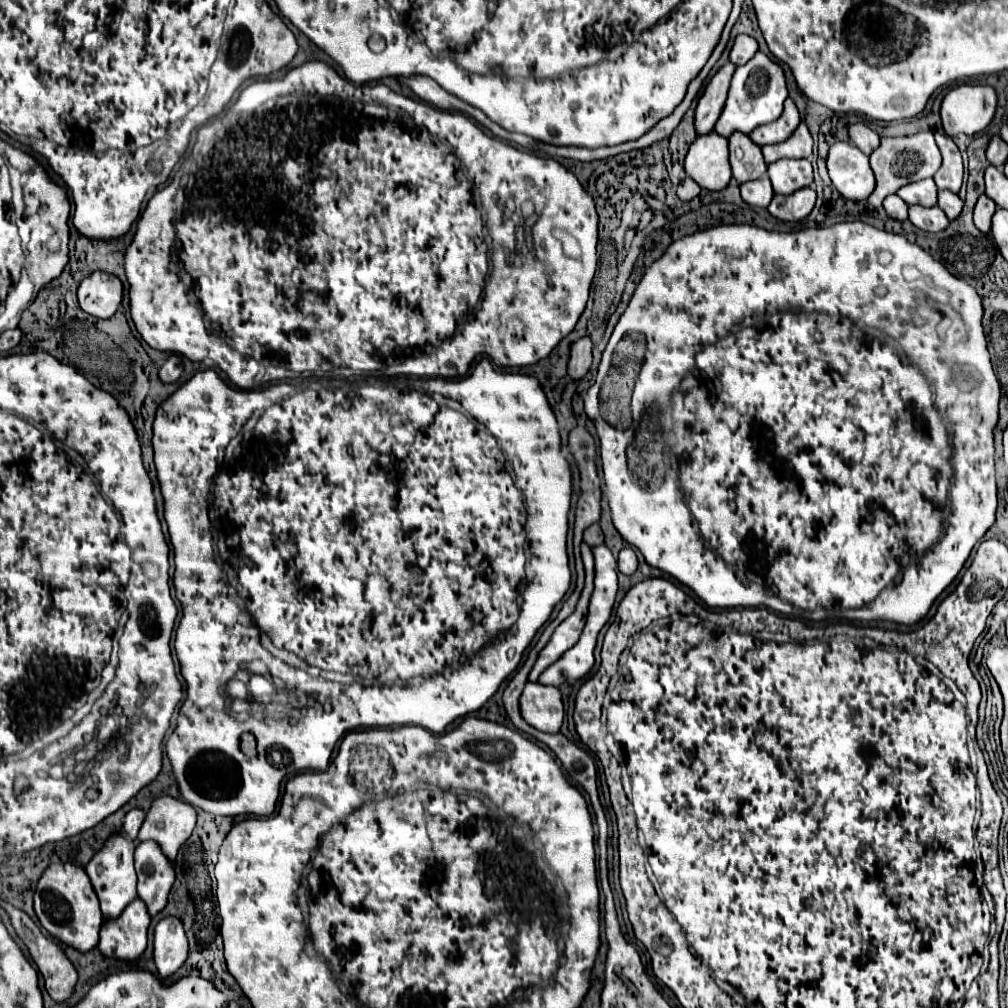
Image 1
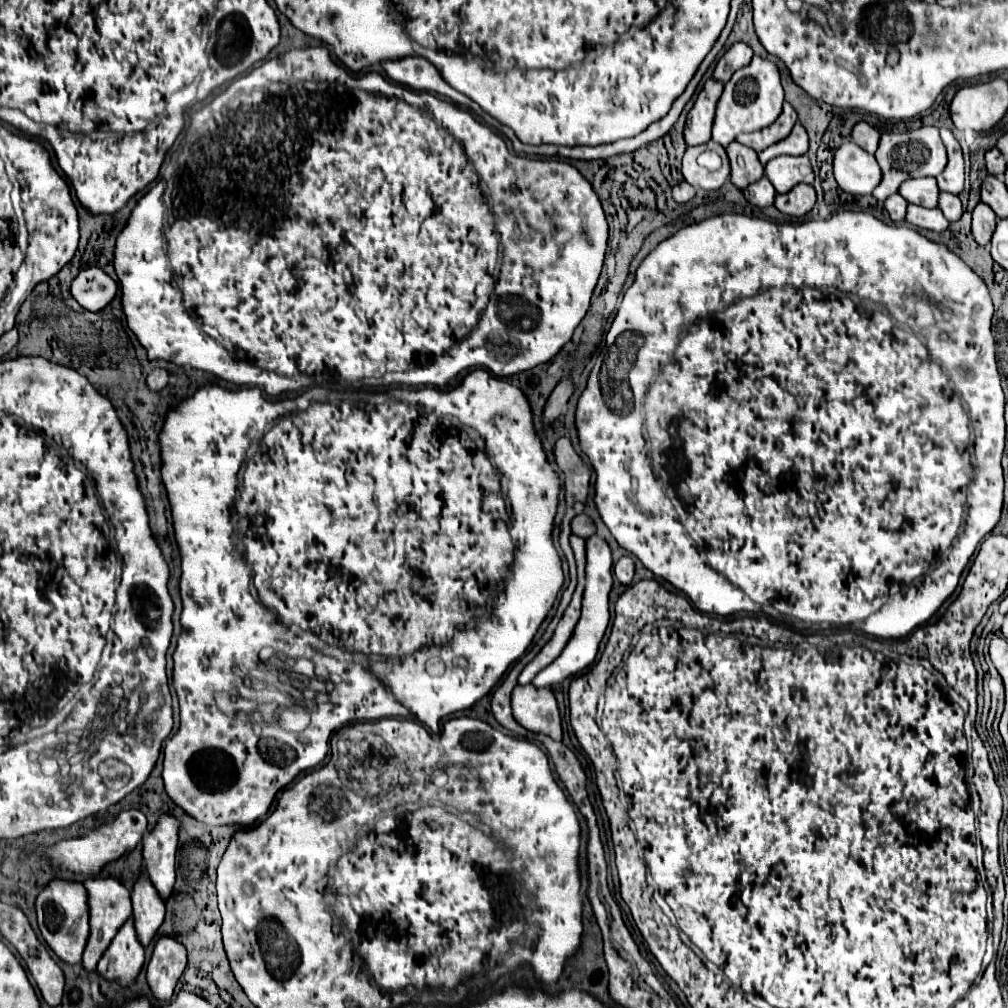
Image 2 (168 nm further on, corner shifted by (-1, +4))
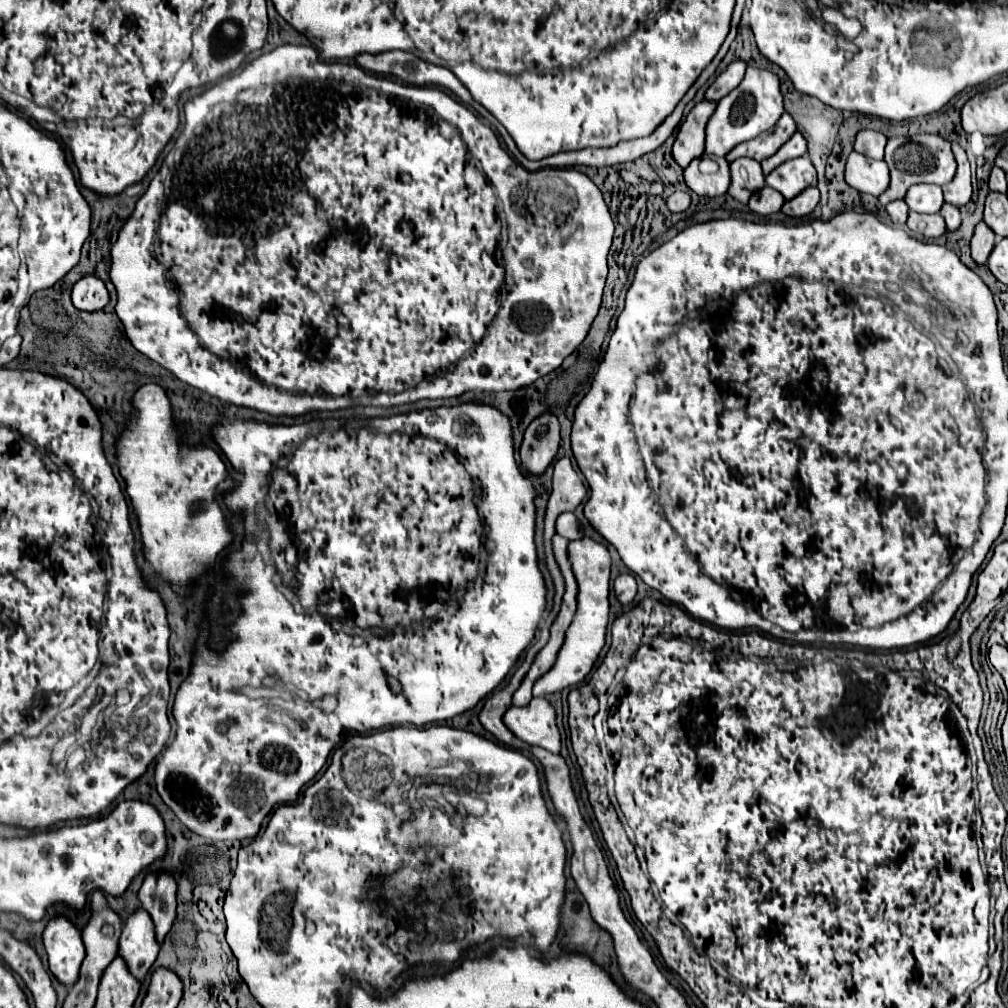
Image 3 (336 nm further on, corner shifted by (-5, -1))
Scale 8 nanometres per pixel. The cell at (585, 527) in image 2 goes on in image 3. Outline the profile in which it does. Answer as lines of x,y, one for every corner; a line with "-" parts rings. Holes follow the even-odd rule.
562,513
556,519
556,533
566,537
568,541
584,537
584,533
582,533
582,529
580,529
580,525
578,525
578,521
576,521
576,517
572,513

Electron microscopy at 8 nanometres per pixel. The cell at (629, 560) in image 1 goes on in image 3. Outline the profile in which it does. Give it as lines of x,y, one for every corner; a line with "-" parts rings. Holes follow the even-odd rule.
622,573
620,577
616,577
614,581
614,593
616,593
616,599
622,603
622,605
630,605
636,597
636,581
630,573

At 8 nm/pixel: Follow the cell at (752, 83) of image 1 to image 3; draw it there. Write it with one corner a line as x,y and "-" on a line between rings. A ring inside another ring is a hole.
748,67
742,83
728,97
718,101
714,115
706,125
706,157
726,157
726,153
736,145
750,141
774,127
782,113
784,105
778,77
766,69

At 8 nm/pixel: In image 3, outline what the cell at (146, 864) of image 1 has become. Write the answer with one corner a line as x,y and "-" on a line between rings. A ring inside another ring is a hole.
140,907
124,923
118,939
118,957
124,959
128,971
142,983
158,957
160,945
154,939
154,923

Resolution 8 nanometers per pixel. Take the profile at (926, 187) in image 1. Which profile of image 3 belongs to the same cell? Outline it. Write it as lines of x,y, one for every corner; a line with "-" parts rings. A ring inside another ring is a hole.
936,185
910,187
904,201
906,201
908,209
916,211
916,213
938,213
944,203
942,189

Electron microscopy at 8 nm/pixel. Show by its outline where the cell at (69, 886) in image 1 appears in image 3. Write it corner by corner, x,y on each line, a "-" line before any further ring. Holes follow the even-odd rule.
56,917
44,929
44,947
50,973
66,987
78,981
78,971
84,961
84,943
74,923

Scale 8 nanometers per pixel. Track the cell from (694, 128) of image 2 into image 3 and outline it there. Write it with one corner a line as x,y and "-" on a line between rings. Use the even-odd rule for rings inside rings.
702,101
688,113
684,123
680,125
676,141
672,145
672,157
682,169
688,167
692,159
698,159
704,155
704,127
710,115
714,113
714,109
716,109
716,103

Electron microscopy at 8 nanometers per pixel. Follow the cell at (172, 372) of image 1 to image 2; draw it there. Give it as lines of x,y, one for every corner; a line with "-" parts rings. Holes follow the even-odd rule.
154,368
150,374
148,374
148,386
152,390
162,390
170,380
170,372
166,368

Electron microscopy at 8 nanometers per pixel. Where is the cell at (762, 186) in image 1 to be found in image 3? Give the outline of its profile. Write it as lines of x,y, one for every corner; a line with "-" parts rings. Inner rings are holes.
764,187
756,193
752,193
752,197
748,201
748,207
758,215
772,215
772,213
780,211
782,203
784,203
784,197
776,189

